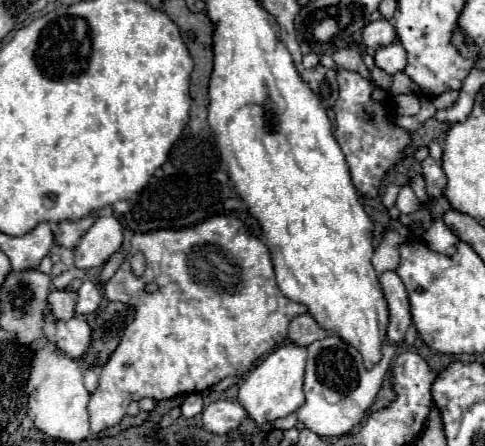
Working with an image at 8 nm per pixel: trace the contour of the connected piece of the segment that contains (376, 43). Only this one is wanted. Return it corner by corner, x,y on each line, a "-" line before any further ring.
384,18
366,24
364,30
362,30
362,44
366,48
376,50
376,48
388,46
388,44
394,44
394,42
396,42
396,32
392,32
392,24

